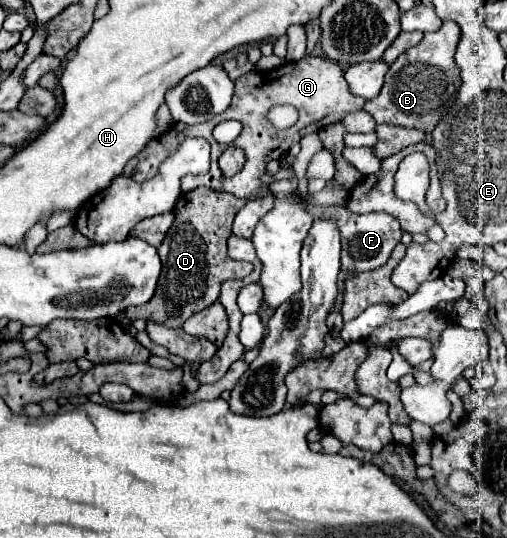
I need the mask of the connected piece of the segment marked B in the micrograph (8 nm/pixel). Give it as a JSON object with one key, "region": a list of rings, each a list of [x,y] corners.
{"region":[[[443,21],[439,31],[425,33],[417,47],[407,49],[395,63],[389,65],[381,93],[365,103],[365,111],[371,113],[377,123],[413,127],[431,133],[457,99],[461,77],[453,55],[459,39],[461,33],[455,21]]]}

